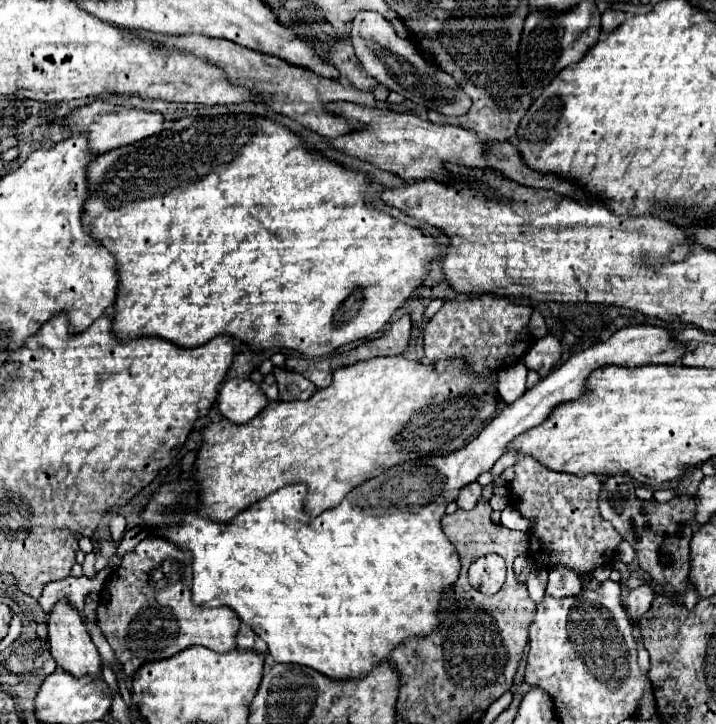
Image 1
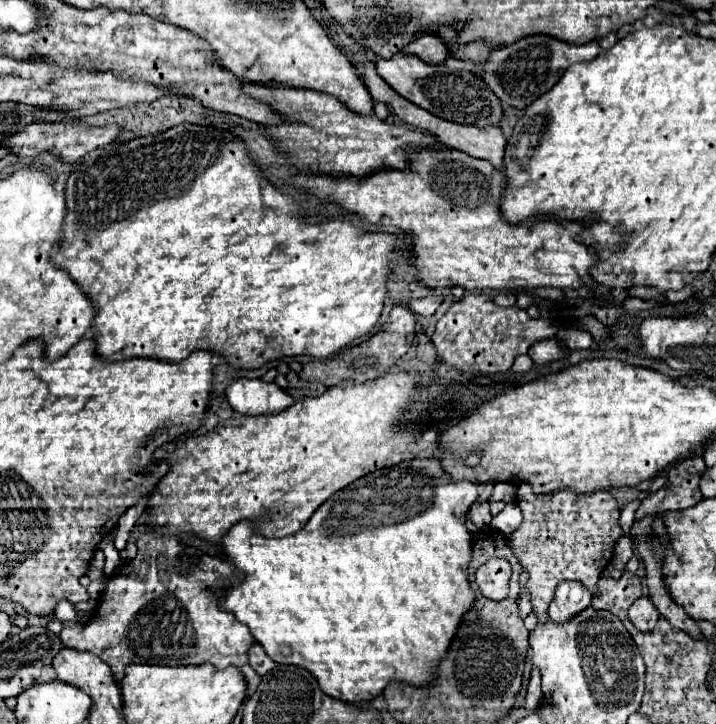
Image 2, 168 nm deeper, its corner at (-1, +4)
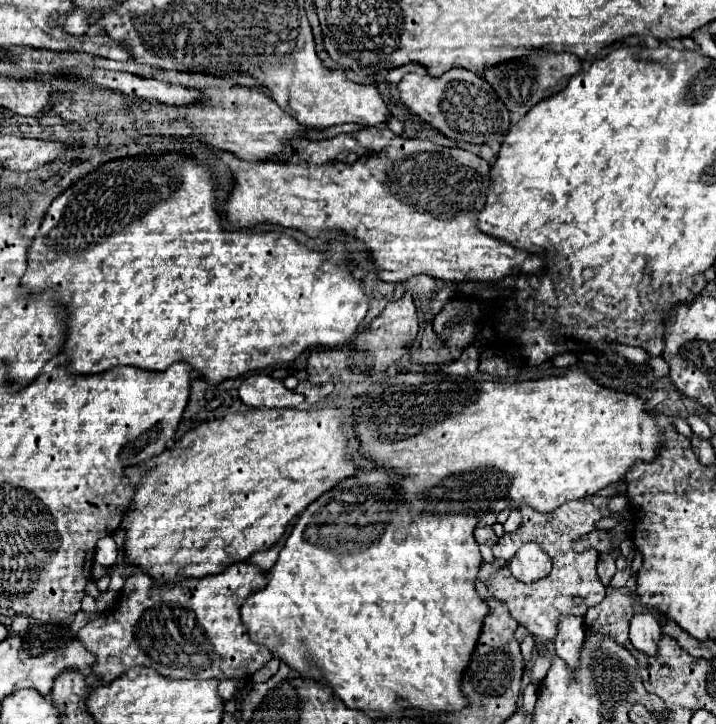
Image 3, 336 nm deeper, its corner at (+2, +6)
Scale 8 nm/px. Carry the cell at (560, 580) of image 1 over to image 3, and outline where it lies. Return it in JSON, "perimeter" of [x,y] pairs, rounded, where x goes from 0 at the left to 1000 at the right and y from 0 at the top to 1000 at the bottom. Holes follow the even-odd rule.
{"perimeter":[[[785,851],[779,859],[779,876],[774,881],[777,887],[777,901],[782,909],[791,912],[793,920],[807,917],[807,901],[818,878],[818,865],[813,851]]]}

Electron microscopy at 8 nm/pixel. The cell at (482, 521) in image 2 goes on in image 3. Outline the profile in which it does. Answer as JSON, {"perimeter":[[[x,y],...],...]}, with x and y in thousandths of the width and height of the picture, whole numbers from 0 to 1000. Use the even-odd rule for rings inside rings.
{"perimeter":[[[670,724],[668,729],[665,729],[665,746],[670,749],[670,751],[690,751],[696,743],[693,743],[693,738],[690,738],[690,732],[687,732],[687,727],[679,727],[679,724]]]}

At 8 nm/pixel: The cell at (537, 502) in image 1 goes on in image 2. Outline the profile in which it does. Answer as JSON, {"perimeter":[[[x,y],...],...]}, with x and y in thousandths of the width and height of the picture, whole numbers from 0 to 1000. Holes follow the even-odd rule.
{"perimeter":[[[725,669],[722,696],[730,704],[730,721],[716,738],[708,740],[708,749],[725,779],[739,793],[736,818],[753,859],[764,856],[764,840],[772,829],[772,818],[786,801],[806,801],[828,823],[834,823],[834,801],[856,771],[856,754],[865,746],[865,735],[870,740],[862,721],[862,691],[845,677],[817,685],[800,682],[797,677],[747,685],[739,669]]]}

